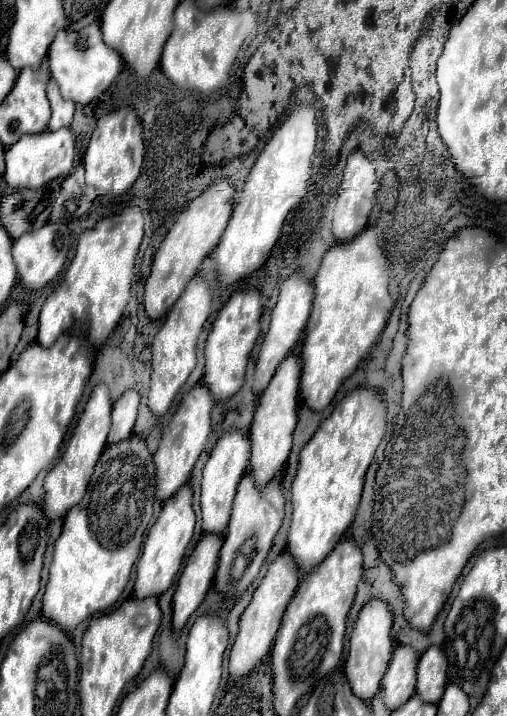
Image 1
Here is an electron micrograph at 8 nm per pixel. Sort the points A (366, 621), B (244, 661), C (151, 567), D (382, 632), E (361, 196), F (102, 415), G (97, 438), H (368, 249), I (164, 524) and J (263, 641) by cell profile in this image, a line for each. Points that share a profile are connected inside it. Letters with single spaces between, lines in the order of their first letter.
A D
B J
C I
E
F G
H

